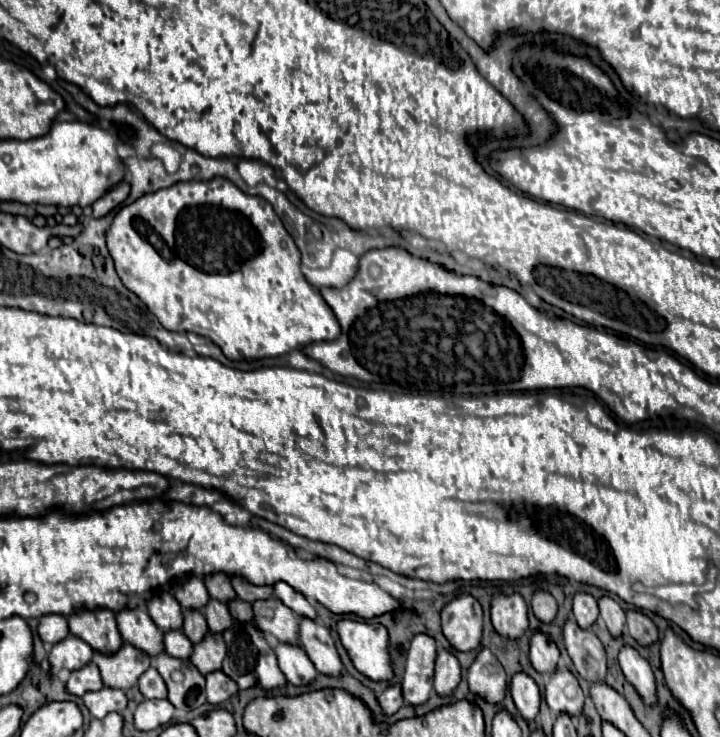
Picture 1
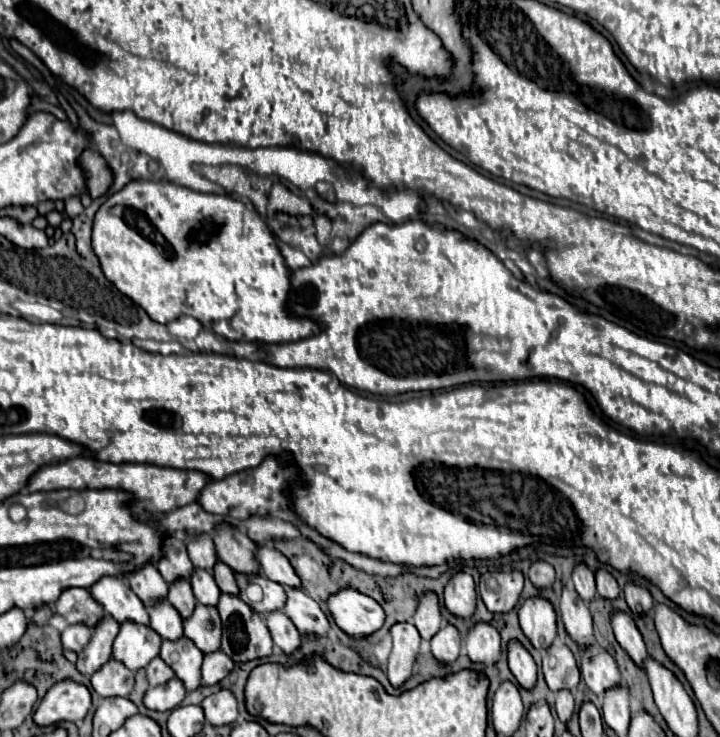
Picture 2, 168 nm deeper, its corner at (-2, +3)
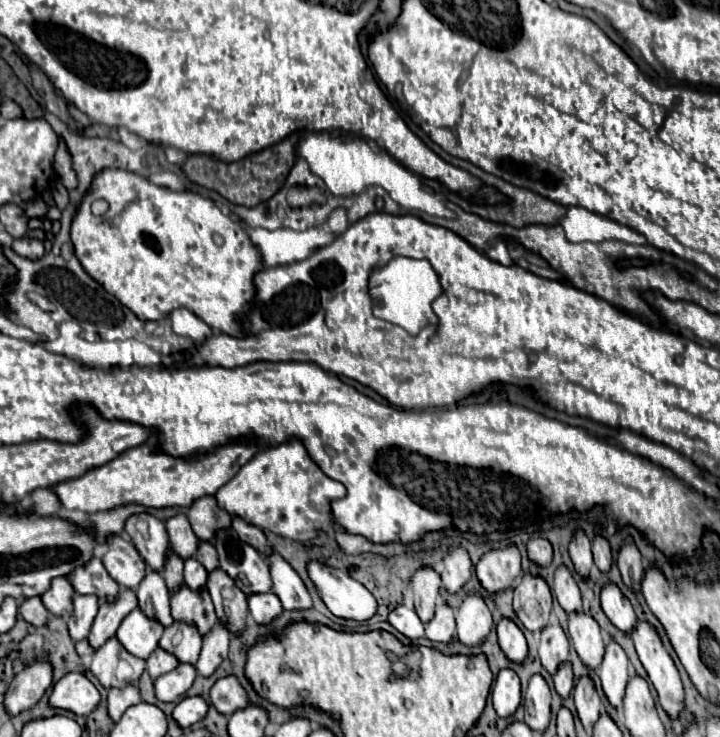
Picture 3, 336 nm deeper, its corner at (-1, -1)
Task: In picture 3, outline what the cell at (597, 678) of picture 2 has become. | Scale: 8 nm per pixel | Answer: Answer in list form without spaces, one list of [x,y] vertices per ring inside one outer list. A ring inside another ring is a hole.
[[[573,611],[573,615],[569,615],[569,637],[583,663],[597,669],[605,653],[605,643],[601,639],[597,621],[583,611]]]

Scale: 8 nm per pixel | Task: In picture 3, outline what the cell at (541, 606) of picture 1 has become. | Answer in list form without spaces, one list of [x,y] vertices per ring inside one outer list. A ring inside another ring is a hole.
[[[543,537],[529,539],[527,551],[529,551],[529,559],[535,561],[535,563],[539,563],[539,565],[549,565],[551,559],[553,559],[551,543],[547,539],[543,539]]]

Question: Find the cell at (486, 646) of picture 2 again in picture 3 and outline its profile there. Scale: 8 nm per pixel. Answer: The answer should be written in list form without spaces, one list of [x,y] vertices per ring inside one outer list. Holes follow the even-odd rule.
[[[467,593],[457,609],[457,635],[465,645],[479,645],[493,629],[491,613],[479,593]]]

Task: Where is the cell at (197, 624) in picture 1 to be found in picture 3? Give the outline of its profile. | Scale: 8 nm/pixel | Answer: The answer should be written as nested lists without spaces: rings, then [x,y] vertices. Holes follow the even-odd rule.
[[[169,551],[167,559],[165,559],[165,567],[161,573],[165,577],[169,591],[177,591],[183,585],[183,559],[175,551]]]

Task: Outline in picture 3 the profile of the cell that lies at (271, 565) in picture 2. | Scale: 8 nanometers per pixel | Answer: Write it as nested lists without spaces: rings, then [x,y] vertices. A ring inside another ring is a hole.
[[[235,515],[231,519],[231,525],[233,525],[235,533],[239,535],[239,539],[243,543],[249,543],[251,547],[255,547],[263,555],[269,555],[271,553],[271,547],[267,545],[267,539],[265,539],[265,535],[263,535],[263,531],[259,527],[253,527],[253,525],[245,523],[241,517],[235,517]]]

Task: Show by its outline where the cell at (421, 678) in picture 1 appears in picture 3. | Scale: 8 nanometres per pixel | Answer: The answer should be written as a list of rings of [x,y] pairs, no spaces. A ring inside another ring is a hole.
[[[421,567],[411,577],[411,589],[413,589],[413,605],[423,623],[427,623],[433,617],[439,589],[441,589],[441,577],[433,567]]]

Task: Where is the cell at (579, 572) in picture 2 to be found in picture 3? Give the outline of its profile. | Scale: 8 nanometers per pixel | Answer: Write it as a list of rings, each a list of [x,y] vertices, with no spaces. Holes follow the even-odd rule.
[[[577,529],[575,535],[571,537],[571,543],[569,543],[569,555],[575,563],[575,569],[581,577],[587,577],[589,573],[589,567],[593,565],[593,555],[591,555],[591,541],[589,537],[585,535],[583,529]]]

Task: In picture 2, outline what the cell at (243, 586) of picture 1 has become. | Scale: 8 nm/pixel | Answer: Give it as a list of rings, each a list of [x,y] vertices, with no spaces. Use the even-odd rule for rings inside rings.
[[[218,525],[218,535],[214,537],[216,553],[222,563],[226,563],[234,573],[260,575],[260,565],[256,559],[256,545],[236,527]]]

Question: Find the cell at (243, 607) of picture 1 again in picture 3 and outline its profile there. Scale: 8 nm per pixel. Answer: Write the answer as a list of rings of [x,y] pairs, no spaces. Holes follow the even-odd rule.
[[[199,541],[197,545],[197,551],[195,551],[195,559],[207,569],[207,571],[213,571],[219,567],[219,559],[217,559],[217,551],[211,543],[205,543],[205,541]]]

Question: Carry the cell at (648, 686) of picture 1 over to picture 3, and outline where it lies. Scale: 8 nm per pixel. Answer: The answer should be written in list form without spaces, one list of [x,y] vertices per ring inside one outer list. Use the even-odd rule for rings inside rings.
[[[607,583],[601,589],[601,607],[617,629],[631,633],[631,629],[637,623],[637,617],[635,617],[633,605],[629,603],[629,599],[621,593],[621,589],[615,583]]]

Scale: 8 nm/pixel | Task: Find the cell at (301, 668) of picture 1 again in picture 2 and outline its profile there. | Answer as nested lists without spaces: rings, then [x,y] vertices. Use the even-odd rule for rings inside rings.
[[[274,611],[266,615],[266,625],[272,633],[274,645],[278,645],[286,655],[292,655],[300,649],[302,637],[298,633],[298,629],[294,627],[294,623],[290,623],[290,619],[286,617],[284,611]]]

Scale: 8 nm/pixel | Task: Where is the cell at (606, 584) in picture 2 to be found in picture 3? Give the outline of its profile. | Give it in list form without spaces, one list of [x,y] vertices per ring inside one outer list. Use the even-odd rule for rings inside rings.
[[[595,535],[595,539],[593,539],[593,559],[595,559],[595,565],[601,571],[609,571],[609,567],[611,567],[611,547],[609,547],[609,541],[603,535]]]

